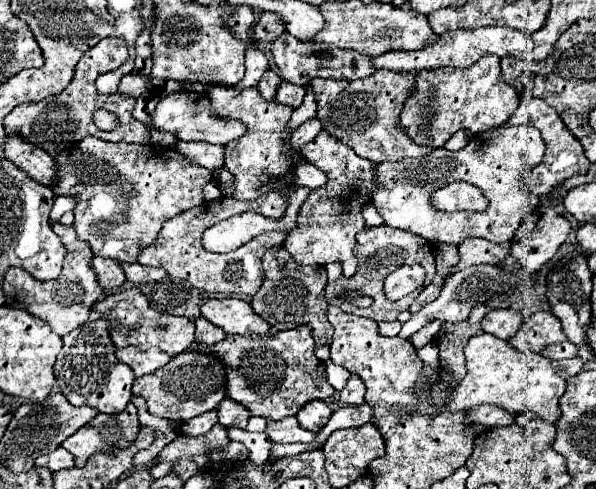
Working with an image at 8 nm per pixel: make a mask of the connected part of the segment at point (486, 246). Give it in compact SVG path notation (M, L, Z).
M468 238L464 242L458 244L458 252L460 252L460 260L458 264L450 270L450 274L454 274L456 270L474 266L474 264L494 264L494 266L502 266L502 262L506 260L506 256L510 254L510 244L502 242L502 244L494 244L490 240L484 238Z

